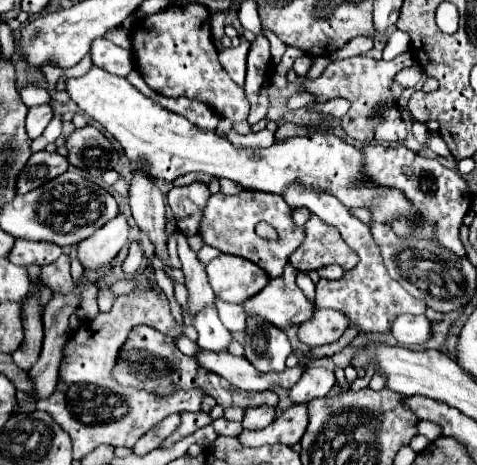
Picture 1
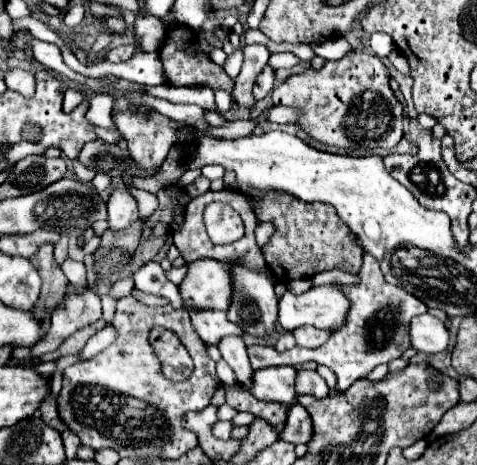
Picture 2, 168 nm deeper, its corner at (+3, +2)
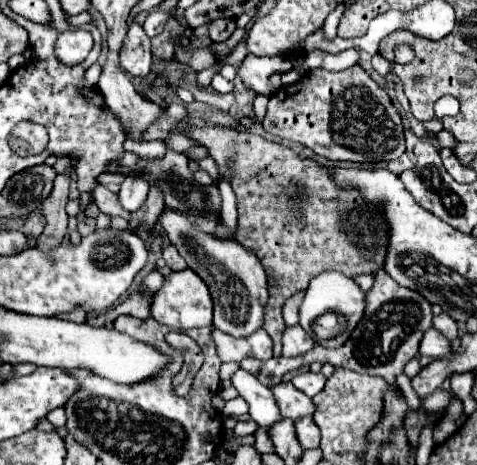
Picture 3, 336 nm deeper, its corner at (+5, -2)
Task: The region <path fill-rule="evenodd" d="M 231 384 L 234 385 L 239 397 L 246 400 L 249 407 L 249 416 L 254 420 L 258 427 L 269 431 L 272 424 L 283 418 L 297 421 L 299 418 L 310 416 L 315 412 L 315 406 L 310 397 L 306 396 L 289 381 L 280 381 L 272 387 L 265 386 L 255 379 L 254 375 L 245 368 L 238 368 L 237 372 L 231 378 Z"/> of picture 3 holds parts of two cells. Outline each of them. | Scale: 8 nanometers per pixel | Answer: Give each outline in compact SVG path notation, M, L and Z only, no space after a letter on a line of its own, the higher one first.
M240 367L234 372L231 384L236 388L239 397L246 400L249 416L258 427L269 431L272 424L282 419L270 387L261 384L245 368Z
M280 381L279 384L270 387L270 390L283 418L297 421L305 416L312 417L313 412L315 412L311 398L297 390L290 381Z

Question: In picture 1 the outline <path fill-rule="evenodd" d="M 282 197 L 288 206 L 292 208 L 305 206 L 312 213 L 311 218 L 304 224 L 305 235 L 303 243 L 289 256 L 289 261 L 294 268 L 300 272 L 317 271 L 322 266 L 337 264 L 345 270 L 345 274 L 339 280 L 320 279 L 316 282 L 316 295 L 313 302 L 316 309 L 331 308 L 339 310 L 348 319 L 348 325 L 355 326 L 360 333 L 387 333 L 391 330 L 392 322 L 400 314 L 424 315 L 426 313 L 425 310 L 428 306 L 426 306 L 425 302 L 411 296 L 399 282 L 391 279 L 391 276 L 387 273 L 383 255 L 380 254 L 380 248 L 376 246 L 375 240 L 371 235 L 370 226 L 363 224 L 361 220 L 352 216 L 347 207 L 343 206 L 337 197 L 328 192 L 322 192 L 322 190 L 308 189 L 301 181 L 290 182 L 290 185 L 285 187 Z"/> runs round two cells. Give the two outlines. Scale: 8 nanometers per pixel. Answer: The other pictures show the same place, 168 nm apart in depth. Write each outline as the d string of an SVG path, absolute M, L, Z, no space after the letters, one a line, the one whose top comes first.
M301 181L290 182L290 185L285 187L282 197L288 206L292 208L305 206L323 222L335 226L343 240L357 253L359 258L356 266L345 271L339 280L320 279L316 282L316 295L313 302L316 309L339 310L348 319L348 325L355 326L360 333L387 333L391 330L392 322L400 314L424 315L426 313L425 310L428 306L425 302L411 296L399 282L391 279L387 273L383 255L380 254L380 248L376 246L371 235L370 226L352 216L337 197L328 192L322 192L322 190L308 189Z
M312 214L304 224L304 233L303 243L289 256L289 261L298 271L317 271L328 264L337 264L345 271L356 266L357 253L347 245L335 226Z

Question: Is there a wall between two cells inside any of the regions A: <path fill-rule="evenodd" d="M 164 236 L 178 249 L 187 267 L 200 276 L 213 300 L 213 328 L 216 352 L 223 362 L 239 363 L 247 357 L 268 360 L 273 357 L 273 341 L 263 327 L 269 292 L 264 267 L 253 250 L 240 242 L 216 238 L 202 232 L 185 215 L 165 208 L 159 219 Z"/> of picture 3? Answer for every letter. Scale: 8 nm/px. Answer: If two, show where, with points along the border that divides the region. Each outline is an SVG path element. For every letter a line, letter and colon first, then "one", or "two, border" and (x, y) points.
A: two, border (213, 327), (217, 327), (234, 336), (248, 335), (262, 327)

